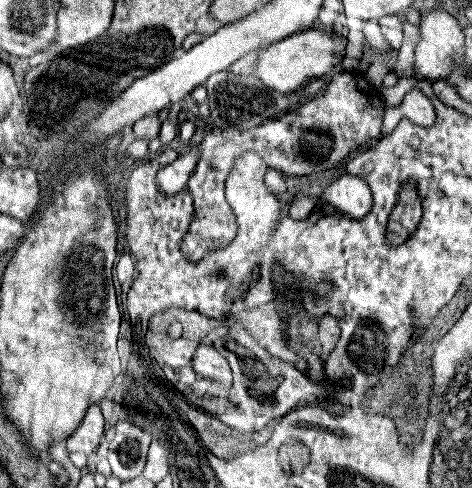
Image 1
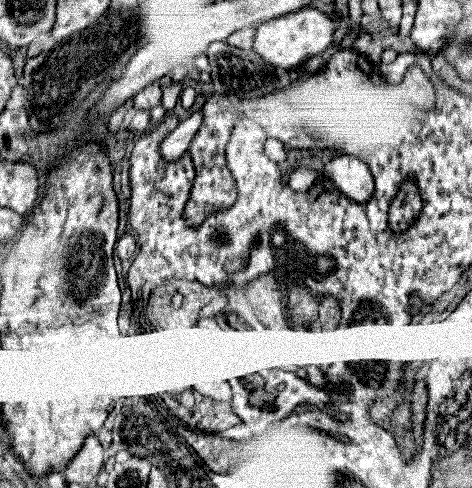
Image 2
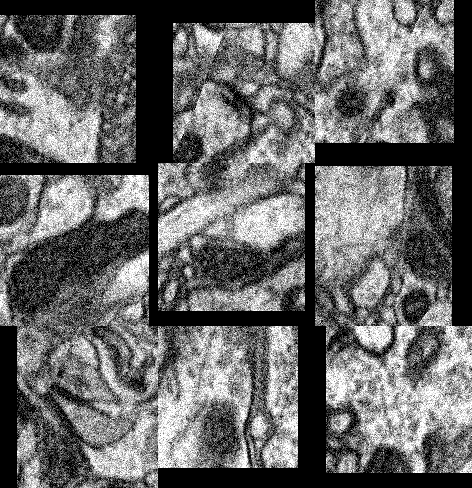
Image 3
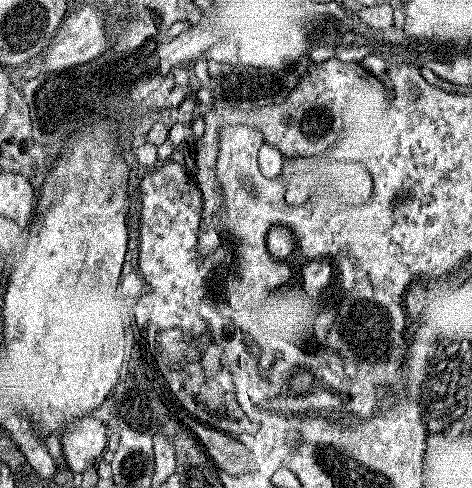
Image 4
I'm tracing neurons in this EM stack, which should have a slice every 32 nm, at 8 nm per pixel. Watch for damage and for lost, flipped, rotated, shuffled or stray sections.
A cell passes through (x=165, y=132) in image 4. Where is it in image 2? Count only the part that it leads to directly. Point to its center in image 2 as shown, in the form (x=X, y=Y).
(x=149, y=98)

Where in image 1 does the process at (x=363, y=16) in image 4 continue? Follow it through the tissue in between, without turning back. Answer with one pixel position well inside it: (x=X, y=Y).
(x=393, y=27)

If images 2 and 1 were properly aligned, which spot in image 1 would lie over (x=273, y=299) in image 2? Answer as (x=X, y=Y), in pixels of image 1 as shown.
(x=272, y=325)

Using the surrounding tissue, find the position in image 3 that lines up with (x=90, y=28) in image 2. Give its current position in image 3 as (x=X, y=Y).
(x=73, y=233)

